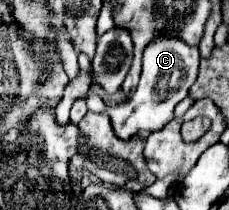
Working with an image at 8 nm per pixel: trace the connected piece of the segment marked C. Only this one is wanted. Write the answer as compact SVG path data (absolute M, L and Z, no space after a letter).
M156 37L144 49L142 57L142 77L138 89L132 97L116 107L108 107L114 133L120 139L128 139L138 133L152 133L162 129L170 119L174 107L188 95L188 89L194 85L198 75L200 51L196 45L188 45L184 39L176 37Z

